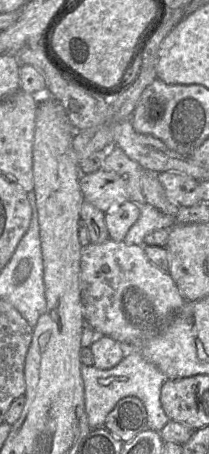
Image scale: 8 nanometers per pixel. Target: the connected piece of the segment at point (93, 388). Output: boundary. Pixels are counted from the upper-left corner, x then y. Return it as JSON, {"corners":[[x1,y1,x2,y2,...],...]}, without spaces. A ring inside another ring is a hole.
{"corners":[[128,350,119,364,107,370,82,364,81,376,84,383,85,410,91,429,102,427,109,412,125,397,136,397,143,403,147,413,147,429,159,432,170,421,160,402,161,387,166,377,139,351]]}

